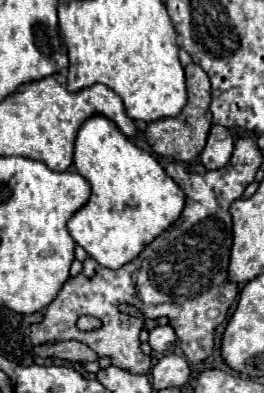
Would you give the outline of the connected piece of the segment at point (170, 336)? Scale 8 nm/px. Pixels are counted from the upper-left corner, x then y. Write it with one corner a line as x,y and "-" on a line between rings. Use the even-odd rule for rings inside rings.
170,324
166,326
156,326
154,330
150,330
150,346
156,352
168,352
172,348
172,344
176,342
176,332
172,330

